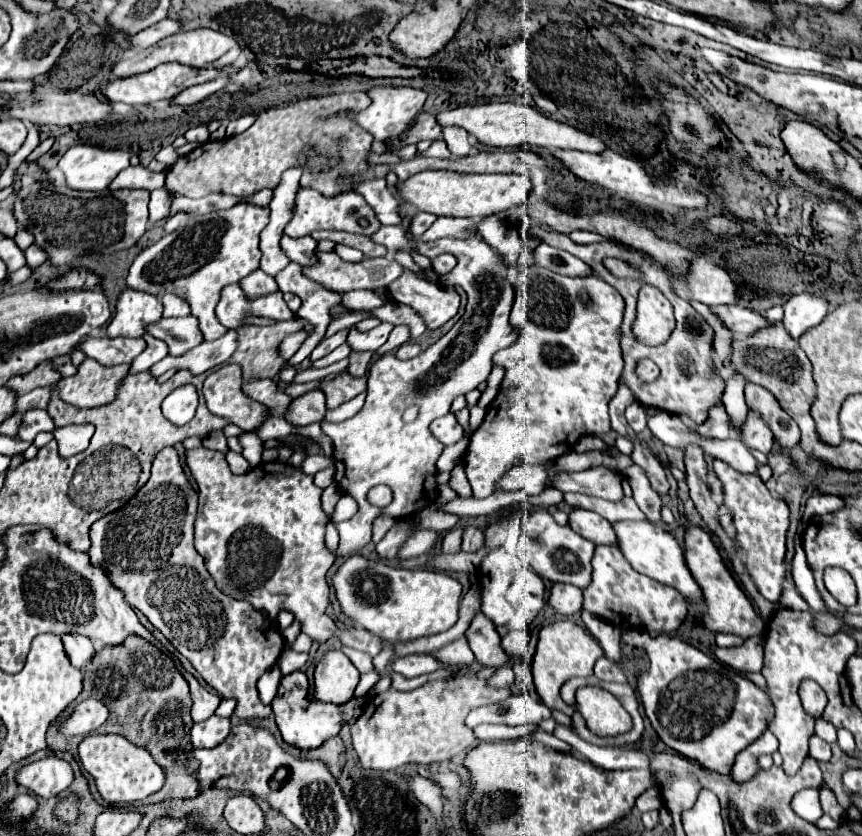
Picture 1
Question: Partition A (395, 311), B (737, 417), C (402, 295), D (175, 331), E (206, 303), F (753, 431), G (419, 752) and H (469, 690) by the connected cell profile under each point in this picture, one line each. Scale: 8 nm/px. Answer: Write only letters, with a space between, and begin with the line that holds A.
A
B
C
D
E
F
G H

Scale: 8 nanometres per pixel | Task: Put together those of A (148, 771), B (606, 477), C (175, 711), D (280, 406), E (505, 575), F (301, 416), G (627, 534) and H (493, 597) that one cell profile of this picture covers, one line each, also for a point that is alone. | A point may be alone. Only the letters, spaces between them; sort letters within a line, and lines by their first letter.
A
B
C
D
E H
F
G

